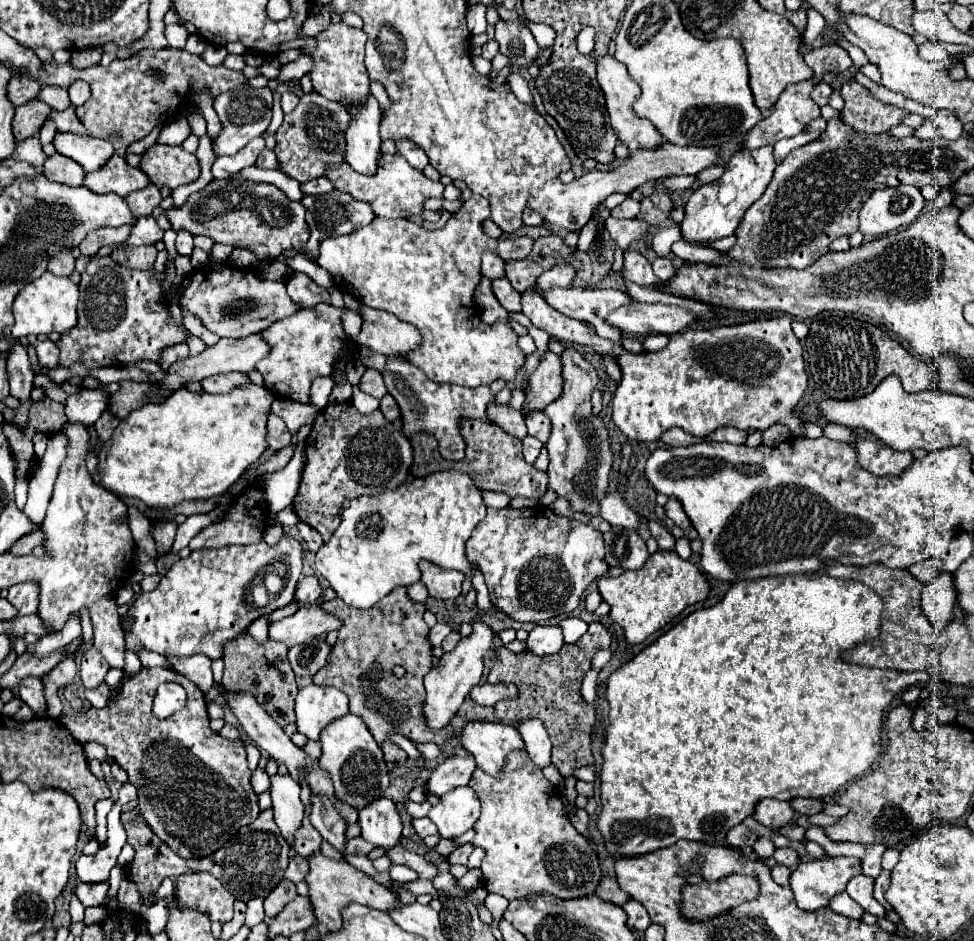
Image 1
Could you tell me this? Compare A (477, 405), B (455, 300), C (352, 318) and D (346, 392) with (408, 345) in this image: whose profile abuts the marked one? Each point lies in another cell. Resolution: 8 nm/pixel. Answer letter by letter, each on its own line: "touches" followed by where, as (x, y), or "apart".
A: touches (395, 356)
B: touches (400, 320)
C: touches (361, 328)
D: apart

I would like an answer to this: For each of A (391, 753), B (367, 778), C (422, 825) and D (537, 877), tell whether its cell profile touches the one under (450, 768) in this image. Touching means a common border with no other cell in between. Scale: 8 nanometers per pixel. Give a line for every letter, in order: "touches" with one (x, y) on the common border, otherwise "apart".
A: apart
B: apart
C: apart
D: touches (471, 776)

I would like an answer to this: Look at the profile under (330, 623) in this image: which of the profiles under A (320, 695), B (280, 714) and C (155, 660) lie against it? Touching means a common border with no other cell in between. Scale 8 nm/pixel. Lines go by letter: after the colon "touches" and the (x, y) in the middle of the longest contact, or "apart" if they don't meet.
A: apart
B: touches (279, 641)
C: apart

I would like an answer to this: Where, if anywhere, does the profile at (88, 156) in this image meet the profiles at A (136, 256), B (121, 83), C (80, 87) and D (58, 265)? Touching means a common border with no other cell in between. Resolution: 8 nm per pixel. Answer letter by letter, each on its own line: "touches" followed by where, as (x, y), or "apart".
A: apart
B: touches (103, 139)
C: apart
D: apart

